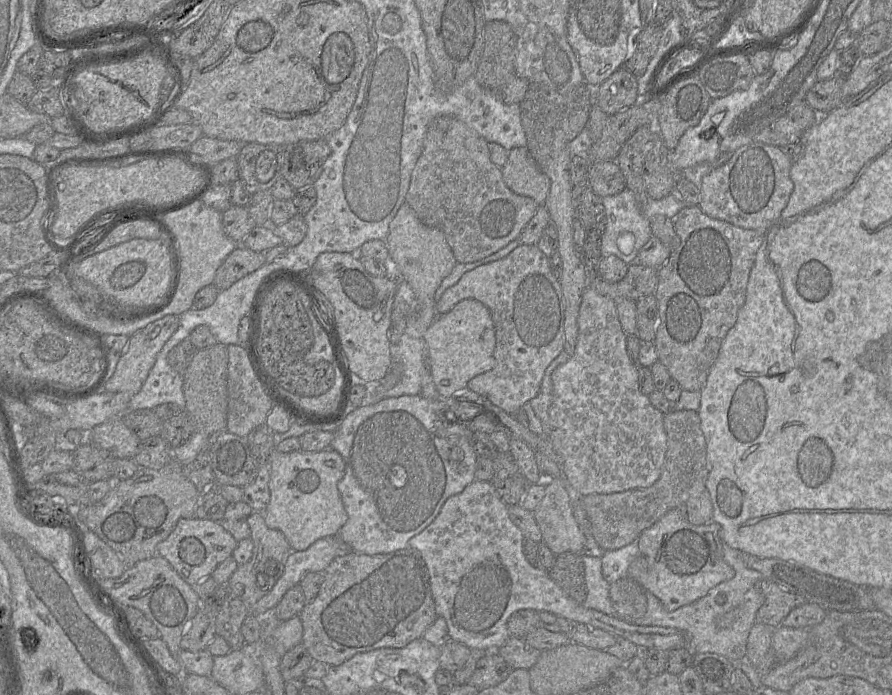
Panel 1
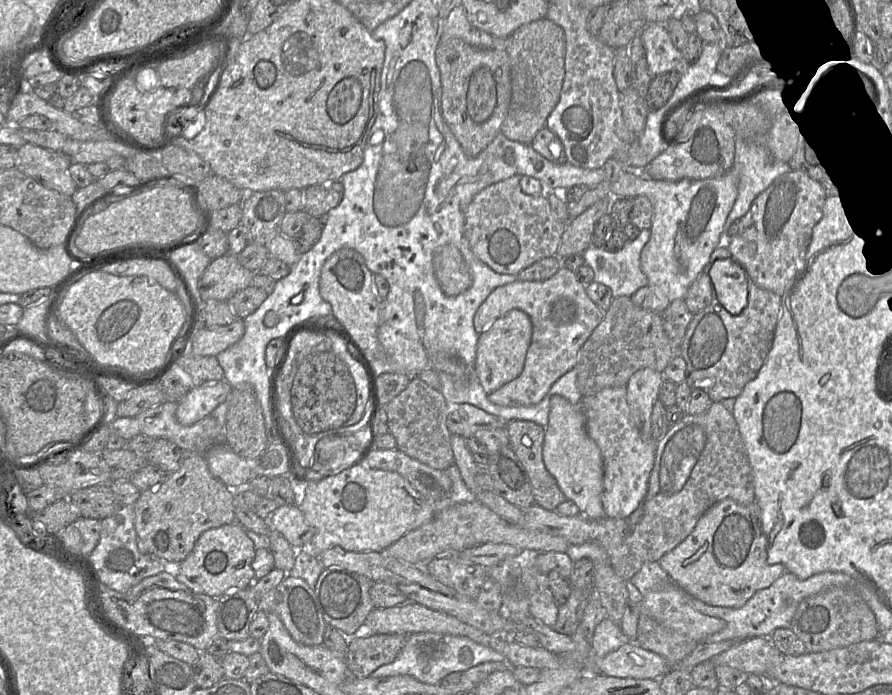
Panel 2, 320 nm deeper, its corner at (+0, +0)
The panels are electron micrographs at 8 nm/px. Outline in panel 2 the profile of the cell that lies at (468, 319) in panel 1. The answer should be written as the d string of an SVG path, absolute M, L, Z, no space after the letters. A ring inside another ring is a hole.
M512 309L498 318L487 331L479 334L474 368L487 394L498 390L522 373L532 332L530 317L522 310Z

